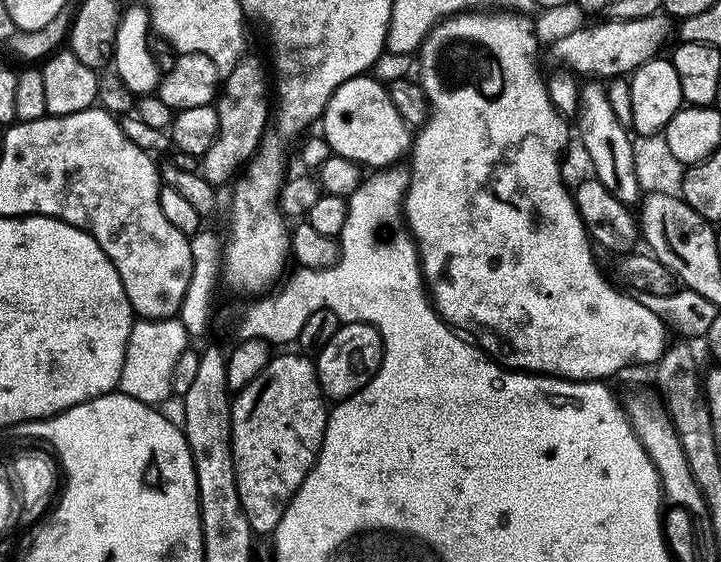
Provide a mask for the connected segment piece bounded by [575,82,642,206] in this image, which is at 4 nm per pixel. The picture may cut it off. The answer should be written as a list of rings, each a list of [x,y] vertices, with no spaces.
[[[585,83],[580,90],[580,107],[575,117],[576,124],[580,127],[580,144],[592,163],[594,179],[602,182],[618,202],[629,206],[636,206],[641,203],[642,191],[638,178],[635,177],[634,154],[632,153],[633,137],[629,129],[618,120],[614,114],[613,107],[607,97],[607,90],[603,83]]]

